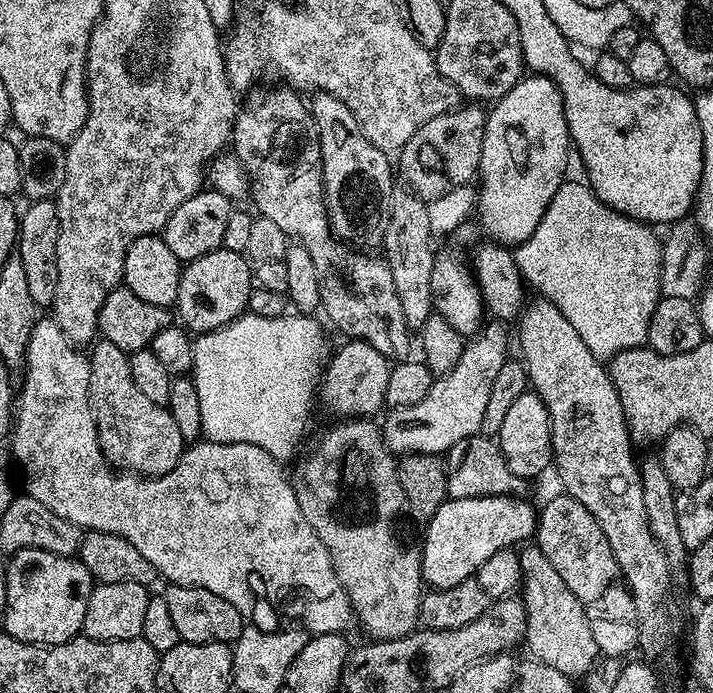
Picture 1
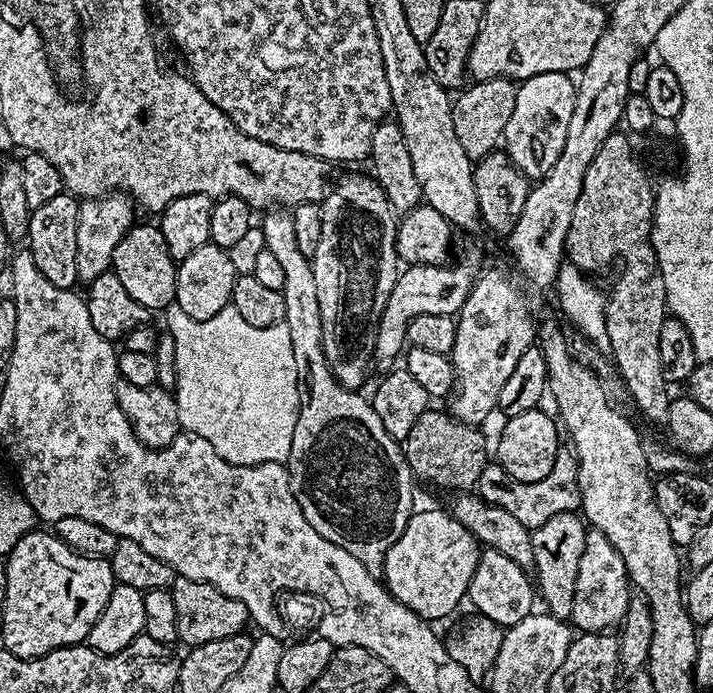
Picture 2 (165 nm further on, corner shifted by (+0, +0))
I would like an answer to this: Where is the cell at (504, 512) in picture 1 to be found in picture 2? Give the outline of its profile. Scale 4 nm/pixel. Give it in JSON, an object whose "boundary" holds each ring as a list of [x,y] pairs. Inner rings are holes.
{"boundary":[[[428,508],[425,512],[413,511],[412,517],[406,522],[406,530],[402,530],[402,538],[390,546],[384,559],[382,580],[388,592],[400,604],[405,604],[414,614],[429,622],[437,622],[443,616],[448,616],[460,603],[465,603],[470,578],[474,578],[474,570],[480,561],[482,545],[474,538],[462,522],[458,522],[451,511],[439,512],[436,508]]]}

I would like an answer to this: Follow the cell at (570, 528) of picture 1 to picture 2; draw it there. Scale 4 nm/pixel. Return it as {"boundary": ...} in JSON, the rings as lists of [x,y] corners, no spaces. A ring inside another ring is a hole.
{"boundary":[[[576,512],[554,514],[554,518],[542,522],[542,526],[531,529],[534,546],[534,584],[538,596],[544,599],[543,607],[548,615],[571,621],[574,610],[574,582],[578,582],[578,561],[582,550],[586,550],[586,534],[589,529]],[[536,572],[536,576],[535,576]]]}

